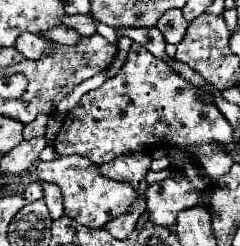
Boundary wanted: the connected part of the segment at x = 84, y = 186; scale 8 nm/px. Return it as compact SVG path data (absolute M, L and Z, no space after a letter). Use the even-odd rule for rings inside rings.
M57 155L53 161L39 161L37 175L39 179L61 187L65 215L73 217L75 221L79 221L89 229L101 229L107 221L127 213L137 197L131 185L99 175L99 167L81 155L67 155L67 157Z

